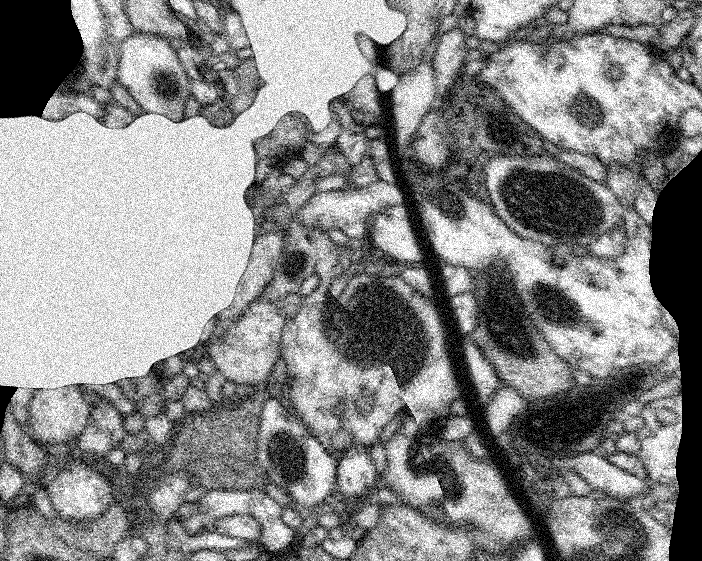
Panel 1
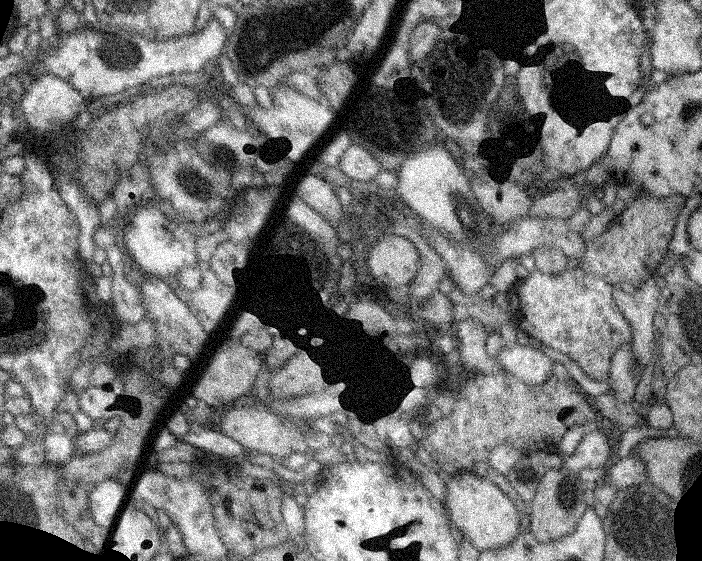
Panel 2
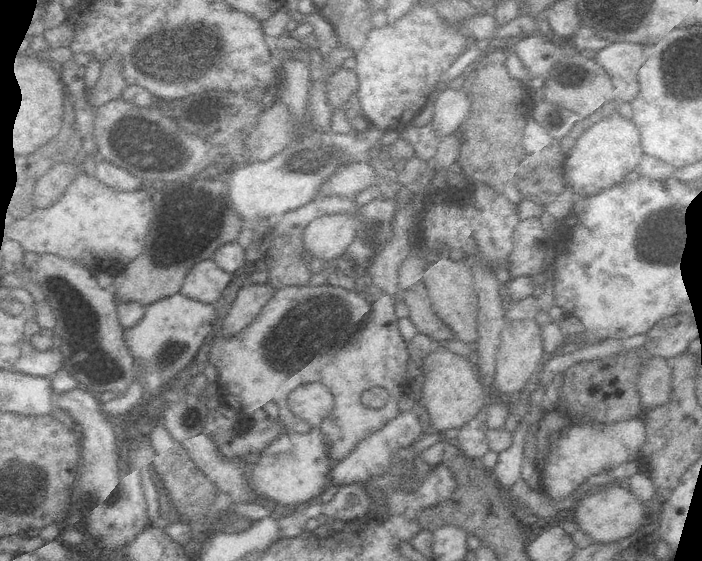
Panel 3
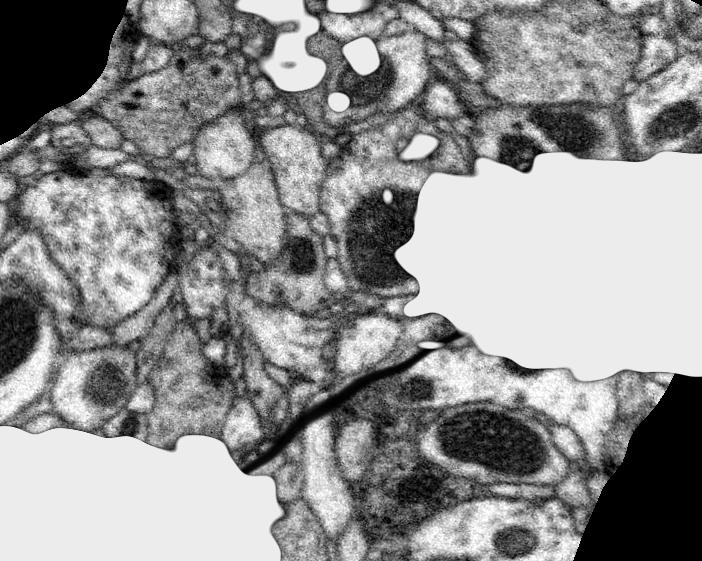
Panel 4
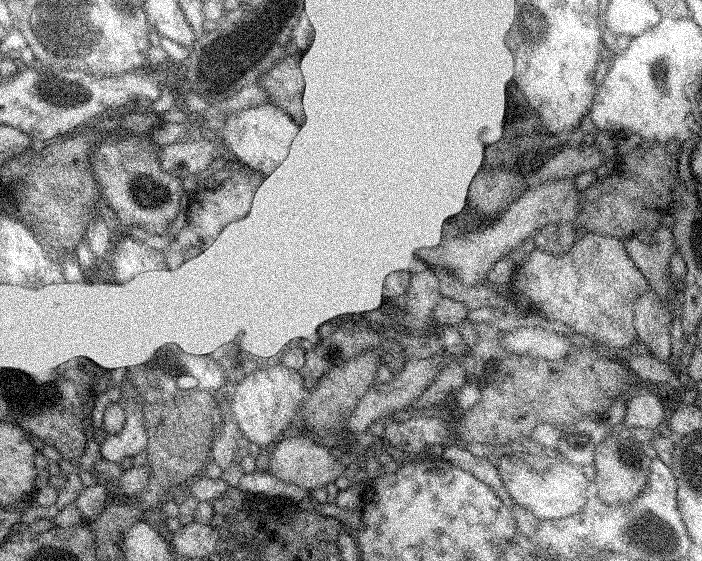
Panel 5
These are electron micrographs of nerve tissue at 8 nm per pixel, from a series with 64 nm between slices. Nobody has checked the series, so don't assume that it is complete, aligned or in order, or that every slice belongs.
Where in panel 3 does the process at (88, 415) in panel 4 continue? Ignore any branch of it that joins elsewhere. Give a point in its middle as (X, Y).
(604, 156)

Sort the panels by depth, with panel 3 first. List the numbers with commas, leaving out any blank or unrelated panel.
3, 2, 5, 1, 4

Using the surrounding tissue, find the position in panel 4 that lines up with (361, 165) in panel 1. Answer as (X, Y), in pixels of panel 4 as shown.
(292, 399)

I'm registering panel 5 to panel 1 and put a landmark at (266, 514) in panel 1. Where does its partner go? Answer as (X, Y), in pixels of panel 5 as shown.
(121, 390)

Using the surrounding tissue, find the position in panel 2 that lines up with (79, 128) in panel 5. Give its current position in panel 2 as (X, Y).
(126, 95)

